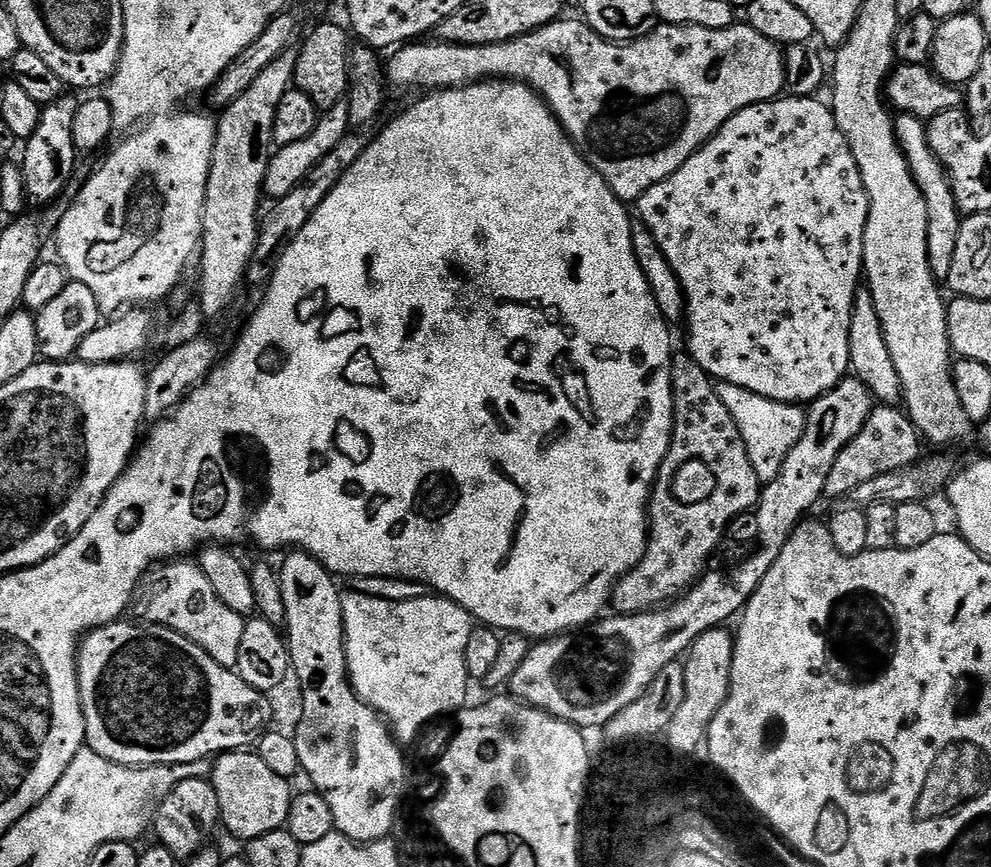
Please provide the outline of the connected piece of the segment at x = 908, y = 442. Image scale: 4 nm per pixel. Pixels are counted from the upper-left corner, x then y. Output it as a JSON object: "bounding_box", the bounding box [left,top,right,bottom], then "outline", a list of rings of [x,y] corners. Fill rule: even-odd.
{"bounding_box":[824,406,922,498],"outline":[[[896,406],[873,407],[862,430],[858,430],[858,434],[841,450],[838,458],[834,458],[834,466],[830,466],[830,474],[826,478],[824,496],[844,498],[854,490],[854,486],[862,486],[862,482],[870,482],[870,478],[878,478],[878,474],[912,467],[921,459],[920,444],[922,437],[912,425],[907,411]]]}

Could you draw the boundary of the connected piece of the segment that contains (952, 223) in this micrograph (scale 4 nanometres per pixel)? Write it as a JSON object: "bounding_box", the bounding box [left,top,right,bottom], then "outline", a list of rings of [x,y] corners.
{"bounding_box":[894,115,961,281],"outline":[[[897,115],[894,120],[896,126],[896,141],[904,151],[906,162],[914,174],[914,182],[918,182],[918,190],[922,190],[922,198],[926,198],[926,214],[928,215],[928,257],[932,273],[937,281],[947,281],[950,266],[954,263],[954,249],[958,246],[958,230],[961,215],[954,202],[954,190],[950,190],[950,178],[942,166],[942,162],[930,150],[928,141],[928,125],[913,115]]]}

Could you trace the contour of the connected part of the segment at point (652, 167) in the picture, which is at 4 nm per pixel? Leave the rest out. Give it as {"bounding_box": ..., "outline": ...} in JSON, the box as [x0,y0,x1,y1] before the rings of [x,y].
{"bounding_box":[387,19,785,202],"outline":[[[568,19],[555,20],[553,24],[547,24],[545,28],[520,36],[516,40],[491,44],[490,46],[462,46],[461,44],[442,44],[439,42],[431,42],[432,44],[424,44],[428,42],[409,43],[395,53],[397,56],[389,64],[387,61],[387,83],[391,87],[393,84],[396,88],[439,90],[442,88],[462,88],[465,84],[478,84],[480,81],[489,78],[518,80],[521,84],[533,88],[539,96],[543,96],[545,102],[548,103],[548,107],[551,108],[556,119],[559,120],[560,127],[571,138],[572,143],[580,149],[580,155],[588,161],[591,168],[598,170],[598,174],[602,174],[602,178],[610,186],[610,190],[614,190],[617,198],[625,202],[639,201],[640,196],[646,194],[646,190],[650,190],[650,186],[670,178],[670,174],[674,174],[674,170],[681,168],[734,114],[738,114],[743,108],[749,108],[755,104],[764,104],[768,100],[775,100],[785,91],[784,53],[781,45],[775,44],[773,40],[762,38],[762,34],[758,34],[758,30],[754,30],[746,22],[737,22],[731,28],[723,28],[722,30],[661,23],[649,36],[643,36],[640,40],[613,42],[604,39],[593,28],[587,27],[583,19]]]}

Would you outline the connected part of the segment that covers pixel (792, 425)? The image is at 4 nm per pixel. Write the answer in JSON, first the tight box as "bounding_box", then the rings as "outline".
{"bounding_box":[716,382,805,485],"outline":[[[720,382],[716,384],[716,393],[722,406],[730,410],[730,418],[734,418],[738,434],[742,434],[746,454],[750,454],[750,466],[754,466],[754,474],[758,474],[761,485],[770,483],[779,474],[786,454],[800,441],[805,413],[797,405],[767,400],[742,386]]]}

